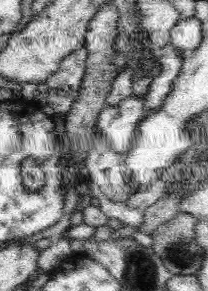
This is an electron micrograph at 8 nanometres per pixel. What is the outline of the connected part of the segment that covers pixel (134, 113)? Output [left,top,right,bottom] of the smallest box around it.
[95,94,145,155]

